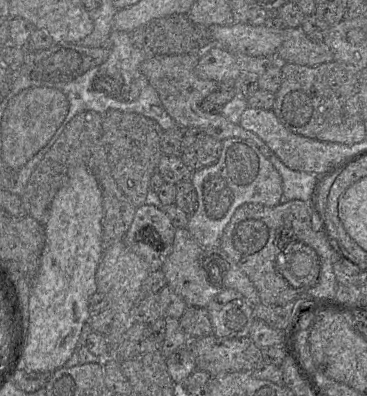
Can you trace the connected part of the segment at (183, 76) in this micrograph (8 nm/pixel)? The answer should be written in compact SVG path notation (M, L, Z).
M199 53L147 56L140 66L140 71L157 91L161 102L168 114L175 121L177 127L182 130L199 128L219 141L229 138L252 141L260 152L271 162L270 155L273 153L272 150L256 134L245 130L239 124L230 122L222 113L208 113L201 109L202 101L215 91L218 83L212 80L200 79L195 74L198 60Z

